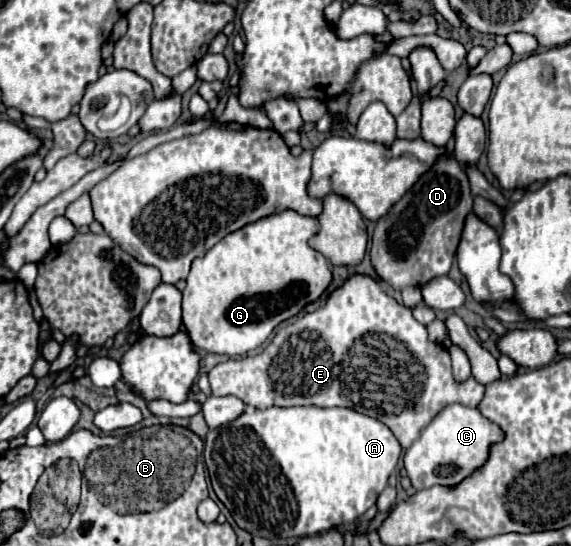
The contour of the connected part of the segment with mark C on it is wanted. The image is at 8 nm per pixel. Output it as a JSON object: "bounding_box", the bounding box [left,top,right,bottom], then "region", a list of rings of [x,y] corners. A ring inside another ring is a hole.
{"bounding_box":[404,403,504,489],"region":[[[454,403],[444,407],[406,449],[404,469],[416,489],[428,489],[432,485],[456,485],[486,461],[490,443],[502,439],[504,433],[500,427],[484,419],[478,409]]]}

